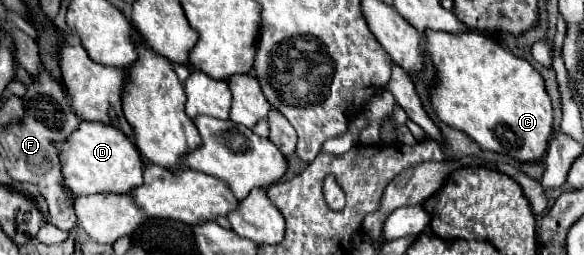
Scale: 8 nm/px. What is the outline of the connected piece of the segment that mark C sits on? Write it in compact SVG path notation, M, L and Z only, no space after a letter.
M427 31L425 45L439 73L439 85L431 95L431 103L443 123L467 133L473 141L481 145L481 149L505 153L523 163L535 163L543 159L547 143L553 133L551 99L545 91L543 77L525 59L515 57L511 51L507 51L493 39L475 31L459 35L447 35L443 31Z

